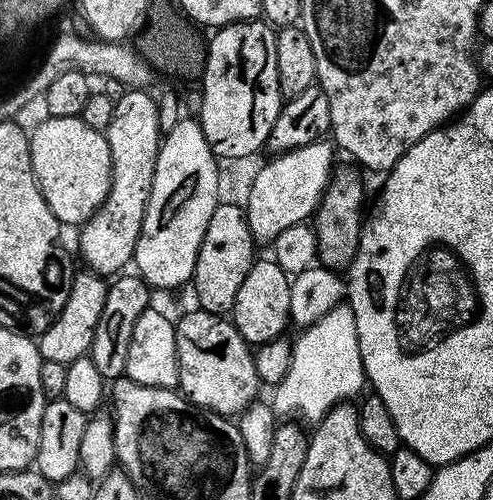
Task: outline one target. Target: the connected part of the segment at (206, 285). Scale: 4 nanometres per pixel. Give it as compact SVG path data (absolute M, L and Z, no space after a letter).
M220 202L209 217L205 237L201 237L201 249L197 253L197 265L193 276L193 288L199 298L198 306L214 315L230 316L237 289L245 281L245 273L255 264L257 244L249 229L246 210L235 203Z

